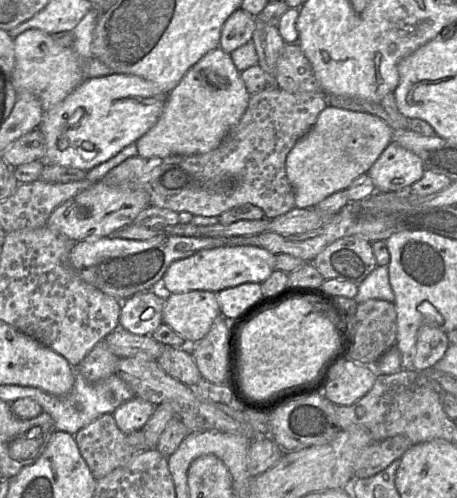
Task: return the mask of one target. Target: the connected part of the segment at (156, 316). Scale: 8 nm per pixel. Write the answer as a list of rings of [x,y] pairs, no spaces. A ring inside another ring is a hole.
[[[161,289],[137,293],[123,301],[120,327],[137,336],[151,336],[162,324],[165,293]]]

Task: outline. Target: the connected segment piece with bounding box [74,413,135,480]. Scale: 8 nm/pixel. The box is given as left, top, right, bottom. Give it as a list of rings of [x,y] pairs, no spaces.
[[[113,413],[99,417],[74,438],[95,480],[126,465],[135,455],[127,445],[126,434],[117,427]]]

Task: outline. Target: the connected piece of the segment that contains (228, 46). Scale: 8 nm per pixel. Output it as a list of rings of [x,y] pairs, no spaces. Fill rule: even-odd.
[[[241,8],[232,13],[225,21],[221,36],[220,49],[230,54],[252,40],[255,30],[255,17]]]

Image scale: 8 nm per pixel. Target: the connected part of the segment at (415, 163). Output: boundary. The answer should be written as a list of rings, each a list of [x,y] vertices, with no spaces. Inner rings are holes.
[[[396,141],[383,150],[367,174],[378,192],[407,191],[423,176],[421,158]]]

